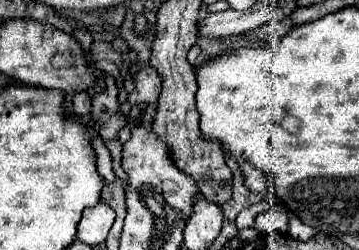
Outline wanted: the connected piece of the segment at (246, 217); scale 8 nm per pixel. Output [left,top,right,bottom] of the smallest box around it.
[237,193,279,229]

